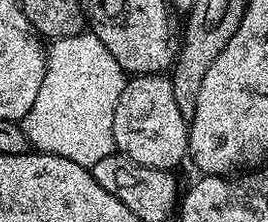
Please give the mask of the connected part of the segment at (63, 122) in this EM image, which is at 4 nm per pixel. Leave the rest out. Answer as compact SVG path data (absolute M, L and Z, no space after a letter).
M92 32L53 39L46 52L46 71L40 92L36 92L36 100L32 103L28 116L24 116L20 123L31 147L44 154L64 156L64 160L72 160L72 164L87 168L104 160L104 156L115 153L116 100L120 100L120 92L124 92L127 81L128 75L120 68L120 64L116 64L116 56L112 56L112 52L108 52L108 48L104 48L104 44L100 44L100 40Z

